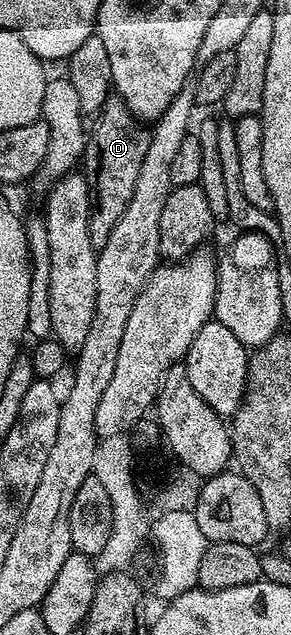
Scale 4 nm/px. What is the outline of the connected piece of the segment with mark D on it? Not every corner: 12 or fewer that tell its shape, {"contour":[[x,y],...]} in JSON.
{"contour":[[113,94],[87,136],[87,234],[123,218],[150,129]]}

